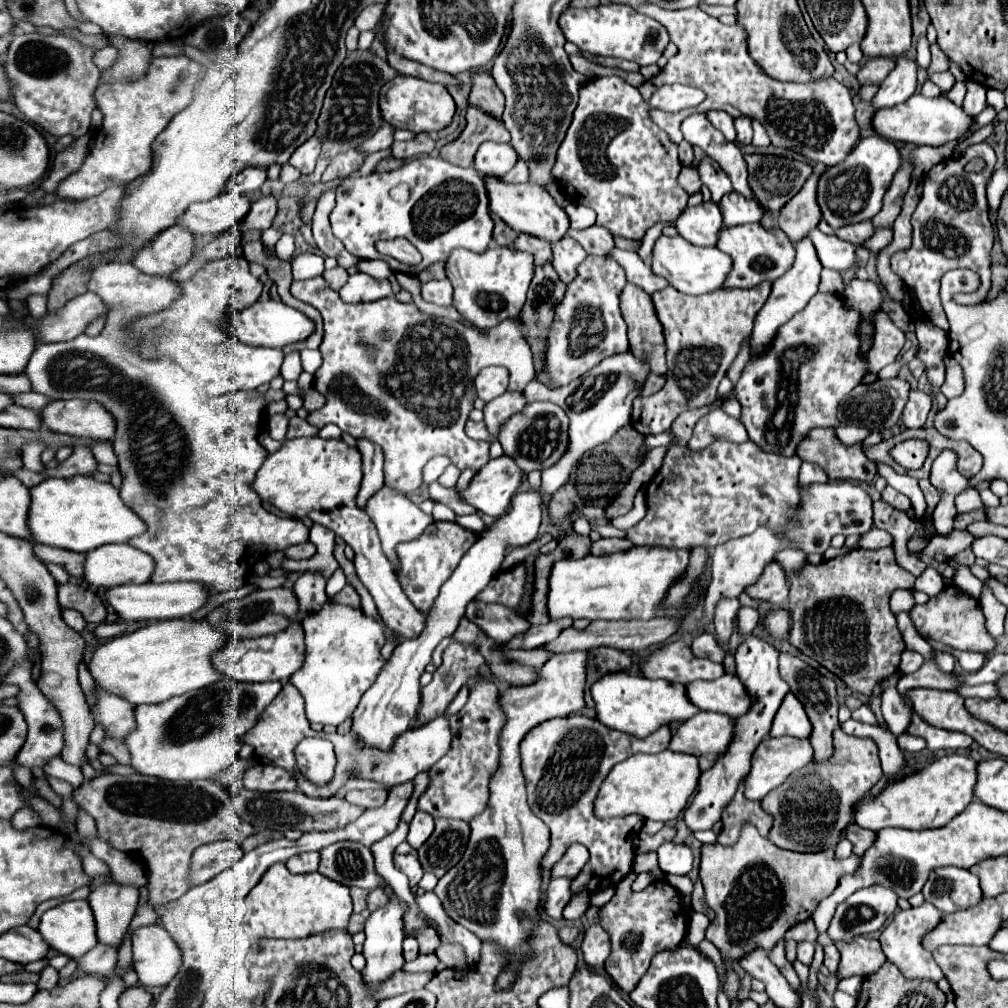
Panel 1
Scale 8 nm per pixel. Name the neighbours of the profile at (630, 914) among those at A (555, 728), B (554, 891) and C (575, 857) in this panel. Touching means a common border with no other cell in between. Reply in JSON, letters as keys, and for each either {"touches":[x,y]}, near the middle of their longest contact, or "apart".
{"A":{"touches":[624,877]},"B":"apart","C":"apart"}

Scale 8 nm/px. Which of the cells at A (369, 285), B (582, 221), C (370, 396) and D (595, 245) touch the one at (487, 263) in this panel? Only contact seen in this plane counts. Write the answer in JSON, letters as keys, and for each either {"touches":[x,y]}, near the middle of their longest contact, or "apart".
{"A":"apart","B":"apart","C":{"touches":[493,326]},"D":"apart"}

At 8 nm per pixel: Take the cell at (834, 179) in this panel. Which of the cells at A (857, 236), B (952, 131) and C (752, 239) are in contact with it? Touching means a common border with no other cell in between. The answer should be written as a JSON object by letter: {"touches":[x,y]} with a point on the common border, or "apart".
{"A":{"touches":[853,223]},"B":{"touches":[885,137]},"C":"apart"}

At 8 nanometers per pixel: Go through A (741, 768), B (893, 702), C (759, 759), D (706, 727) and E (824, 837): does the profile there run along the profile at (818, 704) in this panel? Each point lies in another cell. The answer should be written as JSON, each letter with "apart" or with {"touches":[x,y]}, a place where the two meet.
{"A":{"touches":[780,675]},"B":"apart","C":{"touches":[812,749]},"D":"apart","E":{"touches":[833,747]}}

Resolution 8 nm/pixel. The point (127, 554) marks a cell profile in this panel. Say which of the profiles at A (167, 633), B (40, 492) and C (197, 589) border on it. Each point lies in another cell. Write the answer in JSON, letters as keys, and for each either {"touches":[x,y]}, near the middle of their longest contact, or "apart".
{"A":"apart","B":{"touches":[107,543]},"C":{"touches":[127,583]}}

